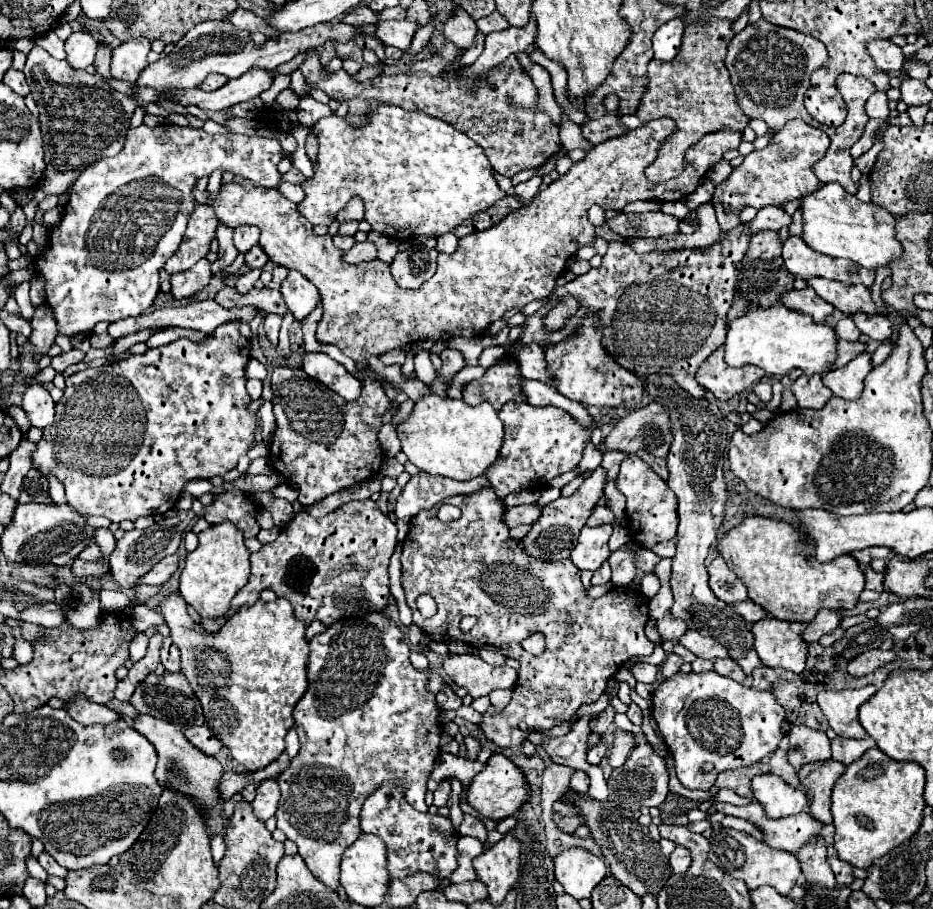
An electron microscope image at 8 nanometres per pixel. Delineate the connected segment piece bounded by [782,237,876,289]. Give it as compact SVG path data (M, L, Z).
M788 237L784 241L782 257L784 267L802 279L818 275L842 281L846 285L864 285L870 289L876 277L874 269L858 267L856 263L850 263L850 259L834 259L818 251L810 251L810 247L806 247L806 243L802 243L800 237Z

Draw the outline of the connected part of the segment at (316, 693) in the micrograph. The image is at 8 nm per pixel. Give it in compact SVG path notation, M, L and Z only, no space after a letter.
M368 611L362 617L340 619L308 641L308 691L294 707L300 751L278 777L282 797L276 819L278 829L298 845L298 853L312 875L332 891L340 887L338 863L342 851L360 835L360 809L372 791L386 781L404 779L408 783L406 801L418 811L428 811L424 795L426 781L440 755L440 709L436 695L428 689L430 667L424 671L414 669L408 659L410 647L402 639L402 629L384 611Z

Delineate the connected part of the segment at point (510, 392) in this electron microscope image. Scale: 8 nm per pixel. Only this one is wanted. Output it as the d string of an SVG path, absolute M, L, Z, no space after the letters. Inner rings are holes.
M506 357L498 365L490 367L482 379L470 381L464 387L462 399L468 405L488 401L496 411L500 411L506 401L524 401L524 395L520 393L518 365L510 357Z

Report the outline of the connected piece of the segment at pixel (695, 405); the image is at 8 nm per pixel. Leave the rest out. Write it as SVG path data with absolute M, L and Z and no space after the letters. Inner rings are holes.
M650 375L644 381L644 391L650 395L652 401L660 403L664 407L664 411L670 417L670 431L672 431L672 447L668 451L666 463L668 463L668 485L670 489L676 493L678 497L678 515L680 515L680 525L678 525L678 547L676 547L676 555L674 555L674 563L672 563L672 593L674 593L674 605L670 609L670 615L676 619L684 619L688 623L690 629L698 629L704 637L712 637L718 643L722 643L730 657L734 661L742 659L754 645L754 635L748 629L748 623L742 619L742 615L738 615L728 603L720 601L708 587L708 571L704 567L704 559L708 555L710 545L716 539L716 531L722 523L724 517L724 503L726 503L726 483L722 477L722 465L724 465L724 449L726 449L726 419L724 413L718 409L718 405L714 401L708 399L696 399L692 395L688 395L670 375Z

